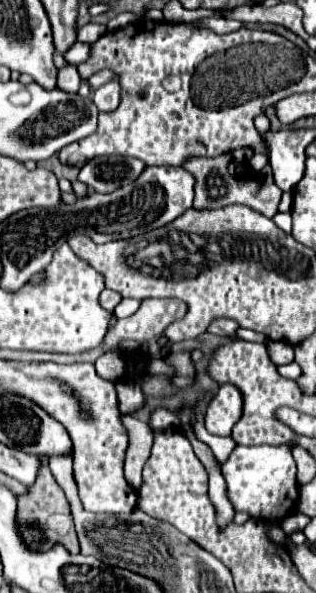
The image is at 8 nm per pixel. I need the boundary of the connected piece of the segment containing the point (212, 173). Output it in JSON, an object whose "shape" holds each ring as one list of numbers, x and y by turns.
{"shape":[[215,156,215,158,189,158,183,168,195,174,197,186,195,186,195,196,193,206,195,208,221,208,227,204,247,204,255,208,257,212,263,212,267,218,273,218,277,214,277,206,281,202,281,190,275,188,275,184,263,184,255,178,233,178,227,172,227,164,231,158,225,156]]}

